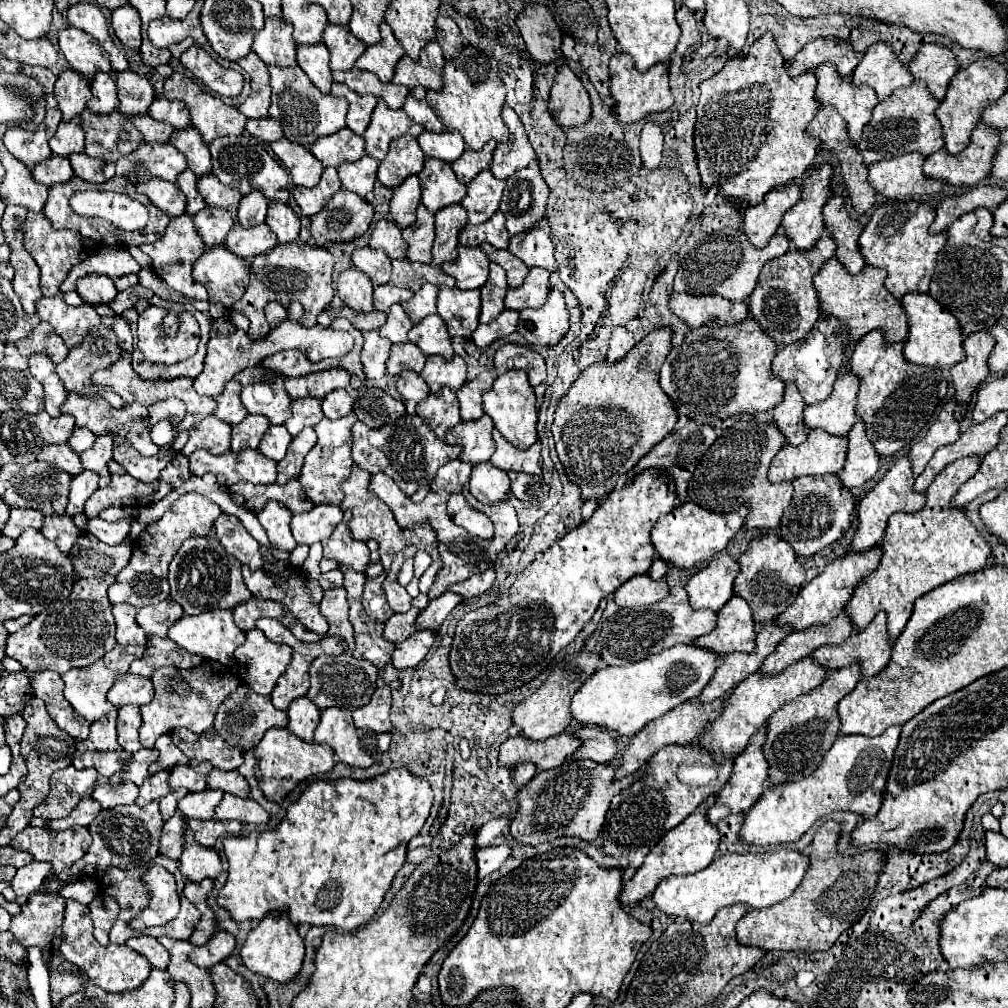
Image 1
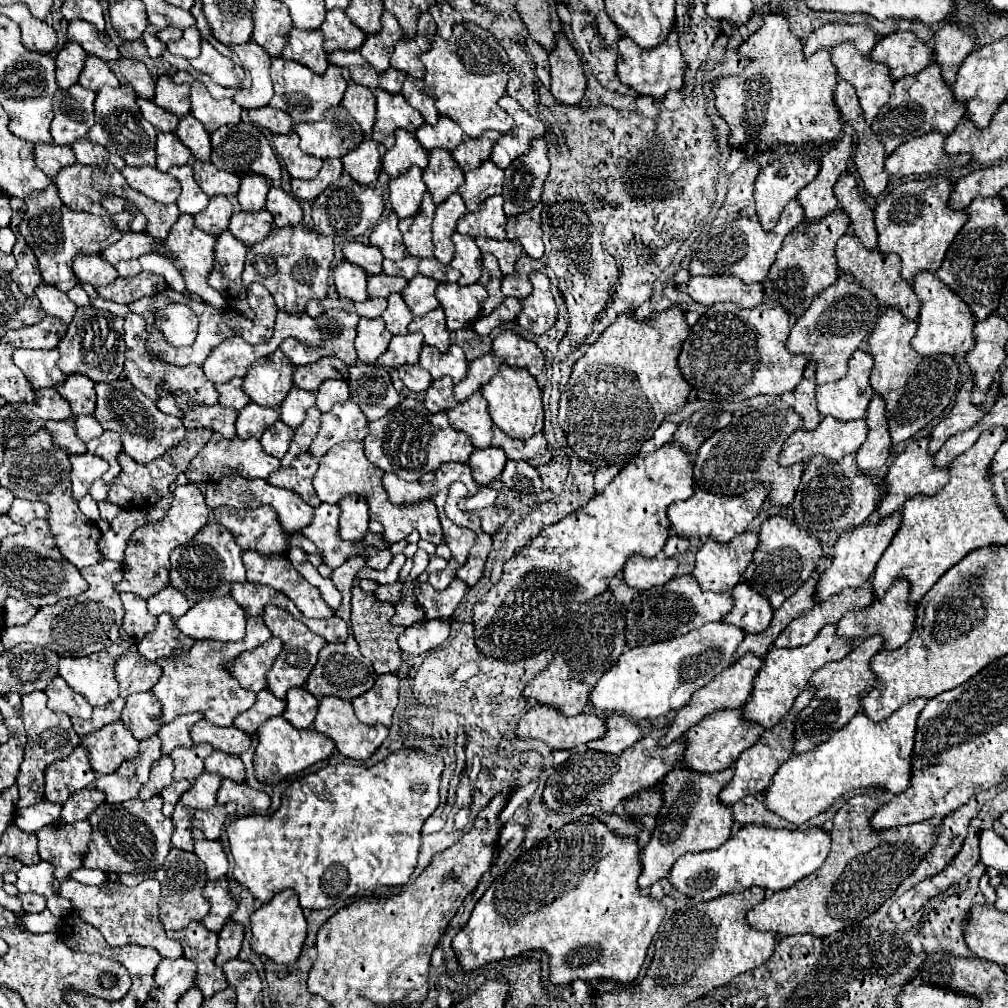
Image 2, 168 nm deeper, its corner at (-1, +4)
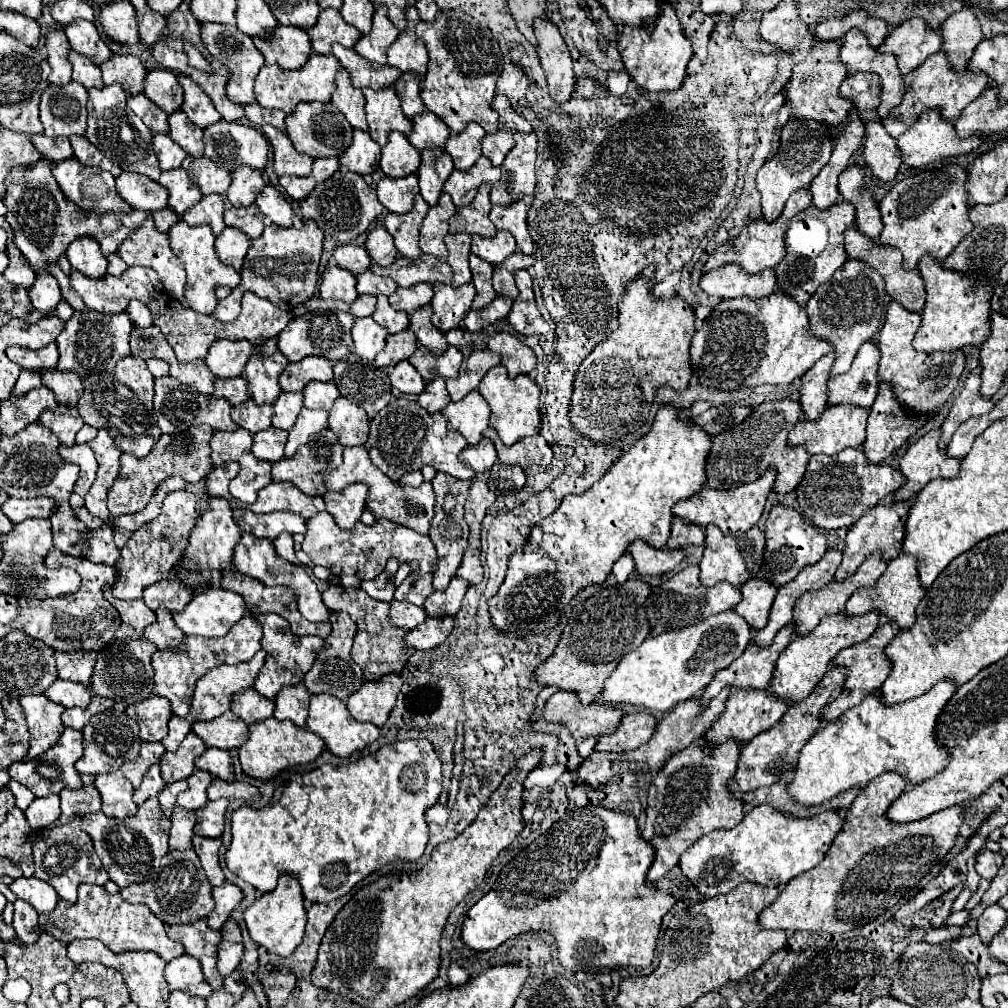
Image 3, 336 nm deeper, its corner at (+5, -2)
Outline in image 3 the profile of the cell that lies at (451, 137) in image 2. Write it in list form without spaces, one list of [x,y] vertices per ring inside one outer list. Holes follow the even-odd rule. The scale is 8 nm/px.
[[[424,111],[418,117],[412,119],[414,129],[408,135],[408,141],[416,149],[442,149],[450,137],[450,129],[444,125],[442,119],[438,119],[434,113]]]

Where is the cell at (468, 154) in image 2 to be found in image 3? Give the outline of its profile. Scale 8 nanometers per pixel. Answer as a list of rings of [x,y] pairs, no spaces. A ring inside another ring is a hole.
[[[470,123],[464,133],[452,135],[448,139],[444,149],[446,149],[446,153],[452,155],[454,169],[468,171],[474,165],[474,161],[482,155],[480,153],[480,141],[482,141],[484,135],[486,135],[486,131],[480,125]]]

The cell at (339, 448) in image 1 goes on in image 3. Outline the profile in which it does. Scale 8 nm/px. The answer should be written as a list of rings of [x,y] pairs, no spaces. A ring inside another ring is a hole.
[[[338,397],[330,409],[328,427],[338,435],[344,447],[362,445],[368,439],[368,417],[362,407]]]

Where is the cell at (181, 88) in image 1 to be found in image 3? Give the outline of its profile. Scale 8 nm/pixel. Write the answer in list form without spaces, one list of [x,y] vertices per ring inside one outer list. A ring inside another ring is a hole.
[[[180,75],[178,81],[180,81],[182,89],[184,89],[182,111],[188,115],[188,119],[194,125],[198,125],[200,129],[206,129],[208,125],[222,119],[222,117],[218,117],[218,111],[214,109],[214,103],[210,101],[210,97],[194,81],[190,81],[190,77]]]

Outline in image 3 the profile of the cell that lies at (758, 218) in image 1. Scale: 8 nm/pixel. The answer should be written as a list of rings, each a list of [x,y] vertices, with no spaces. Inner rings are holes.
[[[788,119],[788,123],[782,127],[782,145],[780,151],[764,163],[760,173],[756,175],[756,189],[760,191],[762,199],[762,217],[764,221],[772,223],[782,213],[786,199],[796,193],[798,189],[804,189],[812,183],[816,173],[828,163],[830,151],[832,151],[832,129],[826,129],[826,125],[820,125],[818,121],[796,121]]]

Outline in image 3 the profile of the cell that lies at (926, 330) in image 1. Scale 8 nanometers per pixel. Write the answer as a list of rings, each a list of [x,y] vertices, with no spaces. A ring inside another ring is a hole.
[[[922,257],[918,261],[918,273],[926,287],[926,305],[922,311],[922,323],[914,337],[916,351],[954,351],[964,347],[976,347],[990,335],[990,297],[996,281],[990,279],[970,279],[954,271],[946,271],[932,257]]]

